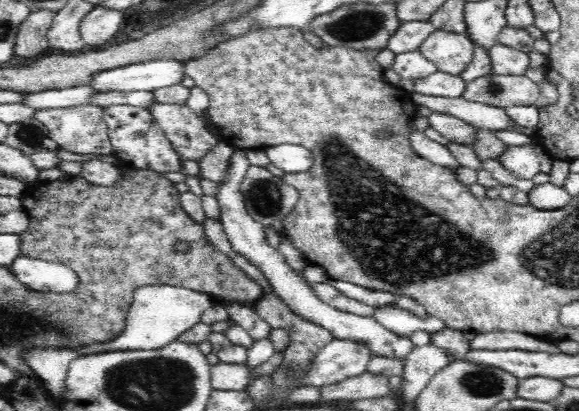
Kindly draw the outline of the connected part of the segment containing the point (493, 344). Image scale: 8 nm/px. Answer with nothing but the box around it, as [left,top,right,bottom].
[469,331,561,354]

